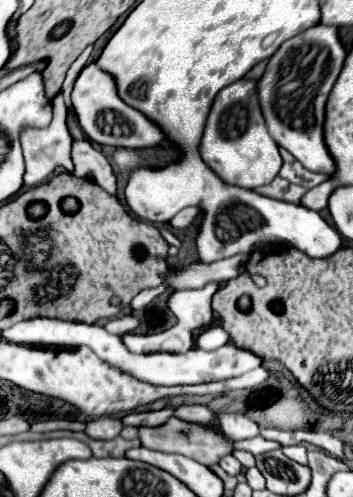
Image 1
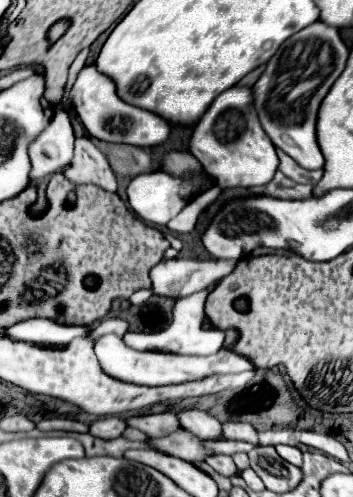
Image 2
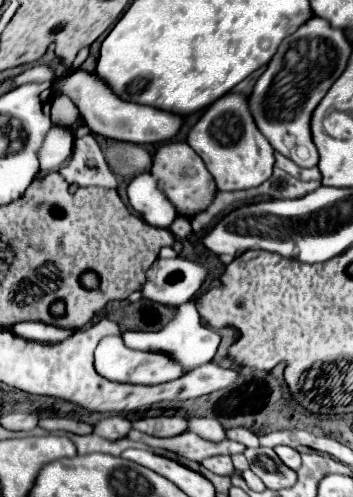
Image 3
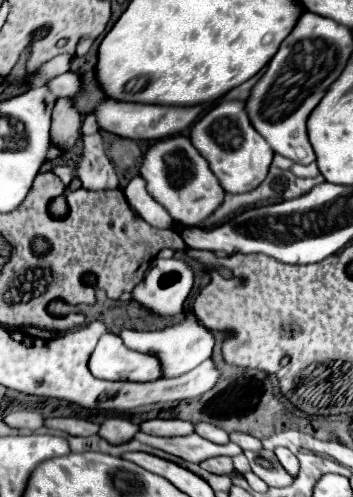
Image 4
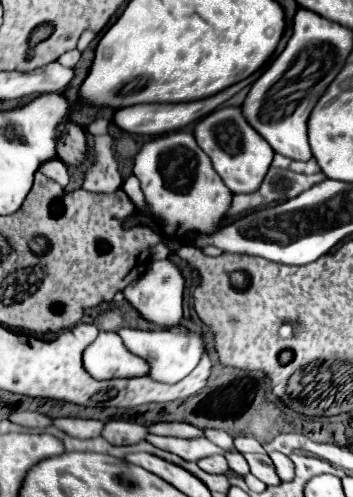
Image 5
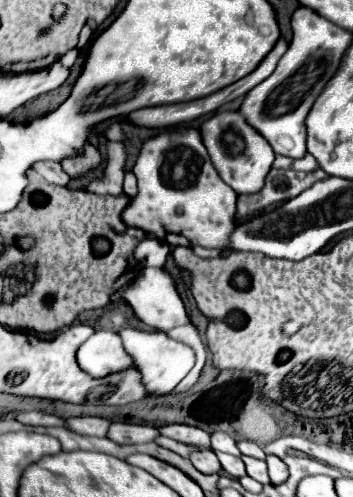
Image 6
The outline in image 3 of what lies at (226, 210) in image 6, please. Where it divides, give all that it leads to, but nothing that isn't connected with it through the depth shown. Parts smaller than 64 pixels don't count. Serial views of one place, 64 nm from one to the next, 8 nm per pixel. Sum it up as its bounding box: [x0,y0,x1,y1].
[150,142,216,216]

